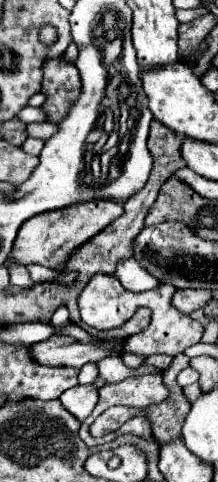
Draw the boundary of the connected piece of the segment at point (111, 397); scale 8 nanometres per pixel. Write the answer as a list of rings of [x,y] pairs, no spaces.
[[[144,374],[144,376],[132,376],[122,382],[114,384],[104,384],[100,388],[100,402],[96,404],[94,412],[82,422],[80,428],[80,438],[88,446],[98,446],[102,444],[102,438],[94,438],[90,434],[90,424],[106,412],[114,404],[124,404],[124,406],[134,406],[134,408],[146,408],[150,404],[160,404],[168,398],[168,388],[164,388],[162,374]]]

